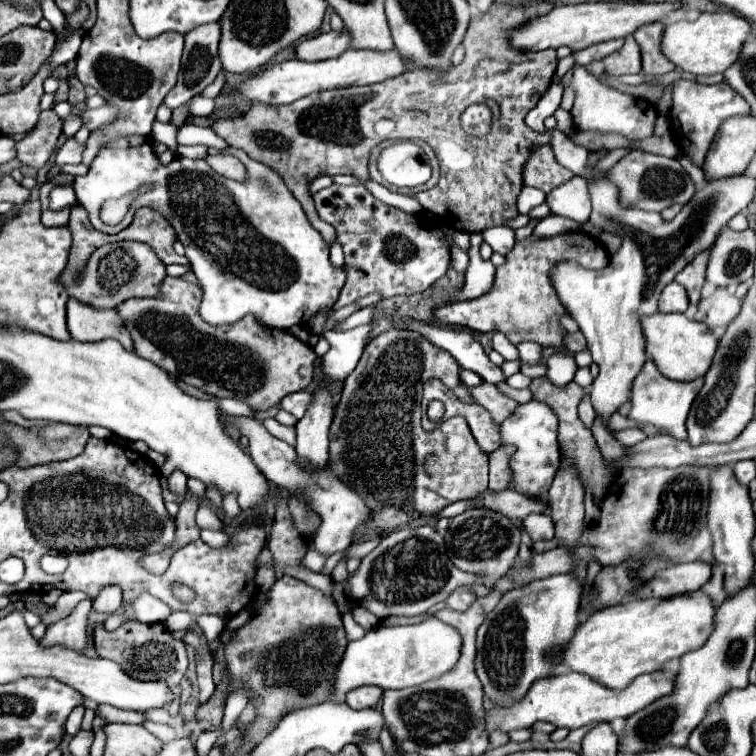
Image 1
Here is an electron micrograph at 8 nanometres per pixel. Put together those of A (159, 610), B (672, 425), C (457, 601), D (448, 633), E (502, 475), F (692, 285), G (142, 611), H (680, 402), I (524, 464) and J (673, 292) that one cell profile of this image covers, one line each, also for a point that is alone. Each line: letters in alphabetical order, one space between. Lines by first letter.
A G
B H
C
D
E
F
I
J

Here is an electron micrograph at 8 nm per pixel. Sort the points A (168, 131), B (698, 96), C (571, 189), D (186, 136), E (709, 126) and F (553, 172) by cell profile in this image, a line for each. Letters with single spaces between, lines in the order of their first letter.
A
B E
C
D
F

